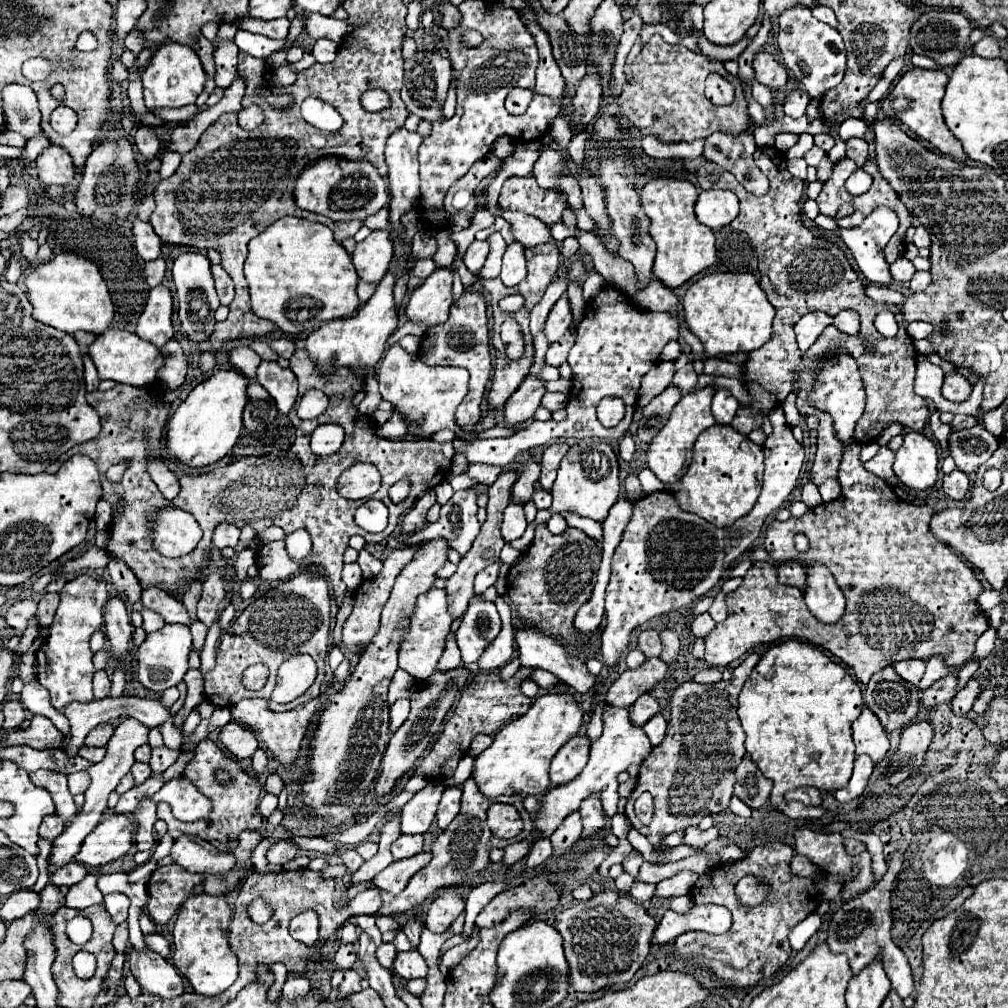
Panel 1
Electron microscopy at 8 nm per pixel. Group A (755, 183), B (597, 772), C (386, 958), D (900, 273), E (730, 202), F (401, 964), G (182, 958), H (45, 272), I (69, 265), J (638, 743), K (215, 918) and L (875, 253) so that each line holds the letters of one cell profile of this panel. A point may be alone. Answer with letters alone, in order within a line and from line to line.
A
B J
C
D
E
F
G K
H I
L

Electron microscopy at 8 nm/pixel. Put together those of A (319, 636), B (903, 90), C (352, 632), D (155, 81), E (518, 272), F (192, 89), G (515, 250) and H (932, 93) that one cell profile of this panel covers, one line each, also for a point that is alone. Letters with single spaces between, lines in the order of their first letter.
A
B H
C
D F
E G

